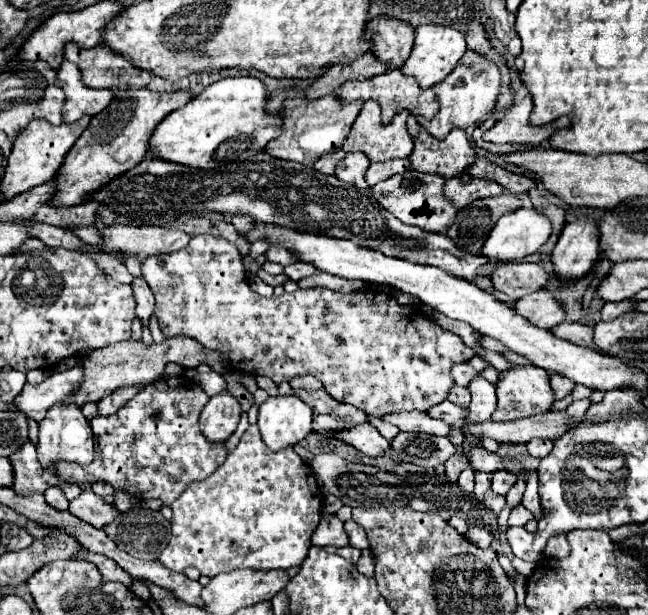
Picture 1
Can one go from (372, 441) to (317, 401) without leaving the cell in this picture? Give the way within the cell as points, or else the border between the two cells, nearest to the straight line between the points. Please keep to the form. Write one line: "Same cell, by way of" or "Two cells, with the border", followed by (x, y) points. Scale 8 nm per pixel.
Two cells, with the border (331, 436), (332, 433), (345, 429), (348, 425), (362, 424), (368, 421)

